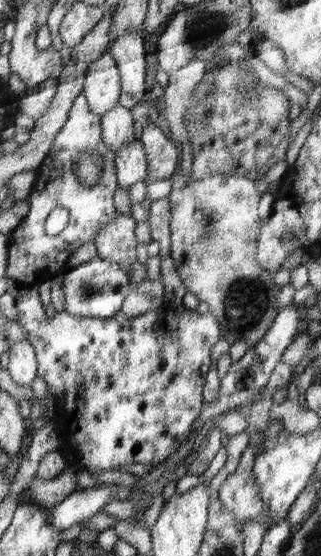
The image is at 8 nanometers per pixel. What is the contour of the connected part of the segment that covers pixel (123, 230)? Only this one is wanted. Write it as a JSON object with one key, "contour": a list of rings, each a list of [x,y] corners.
{"contour":[[[116,214],[99,230],[94,241],[98,255],[105,260],[117,262],[120,267],[133,274],[131,265],[136,261],[136,221],[130,214]]]}

